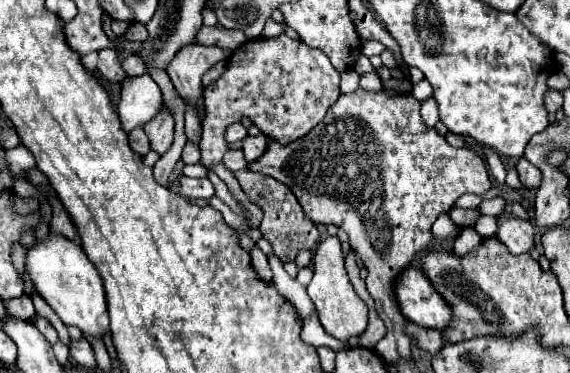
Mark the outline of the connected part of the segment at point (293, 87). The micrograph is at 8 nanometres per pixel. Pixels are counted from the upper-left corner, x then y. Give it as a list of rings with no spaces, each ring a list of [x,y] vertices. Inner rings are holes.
[[[279,34],[275,38],[247,40],[233,50],[223,76],[205,88],[203,98],[207,114],[201,136],[201,164],[215,172],[229,186],[233,198],[251,214],[251,228],[261,224],[263,214],[247,200],[235,174],[223,164],[223,156],[229,150],[225,128],[249,118],[267,138],[279,144],[291,144],[309,134],[325,118],[327,108],[333,106],[341,94],[339,80],[341,74],[323,52],[311,50],[301,40],[291,40],[287,34]]]

